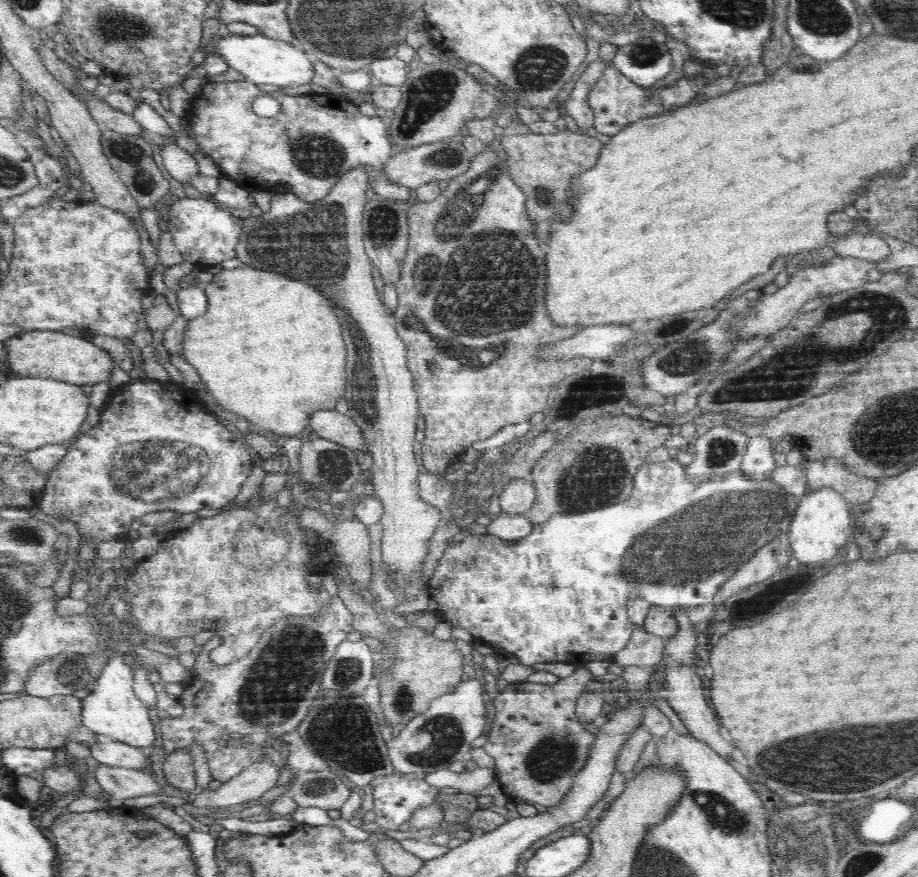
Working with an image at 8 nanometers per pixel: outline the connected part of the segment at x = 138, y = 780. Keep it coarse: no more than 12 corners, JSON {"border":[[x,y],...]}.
{"border":[[100,764],[94,778],[116,810],[128,798],[161,794],[154,775]]}

